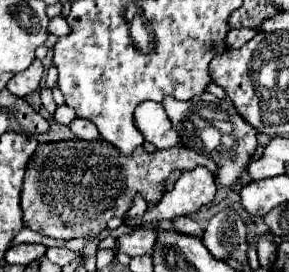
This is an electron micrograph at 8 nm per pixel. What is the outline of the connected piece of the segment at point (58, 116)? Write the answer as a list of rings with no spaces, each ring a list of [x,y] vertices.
[[[61,105],[61,107],[57,107],[57,113],[55,113],[53,117],[55,117],[57,123],[69,125],[69,123],[75,119],[75,111],[73,111],[69,105]]]

